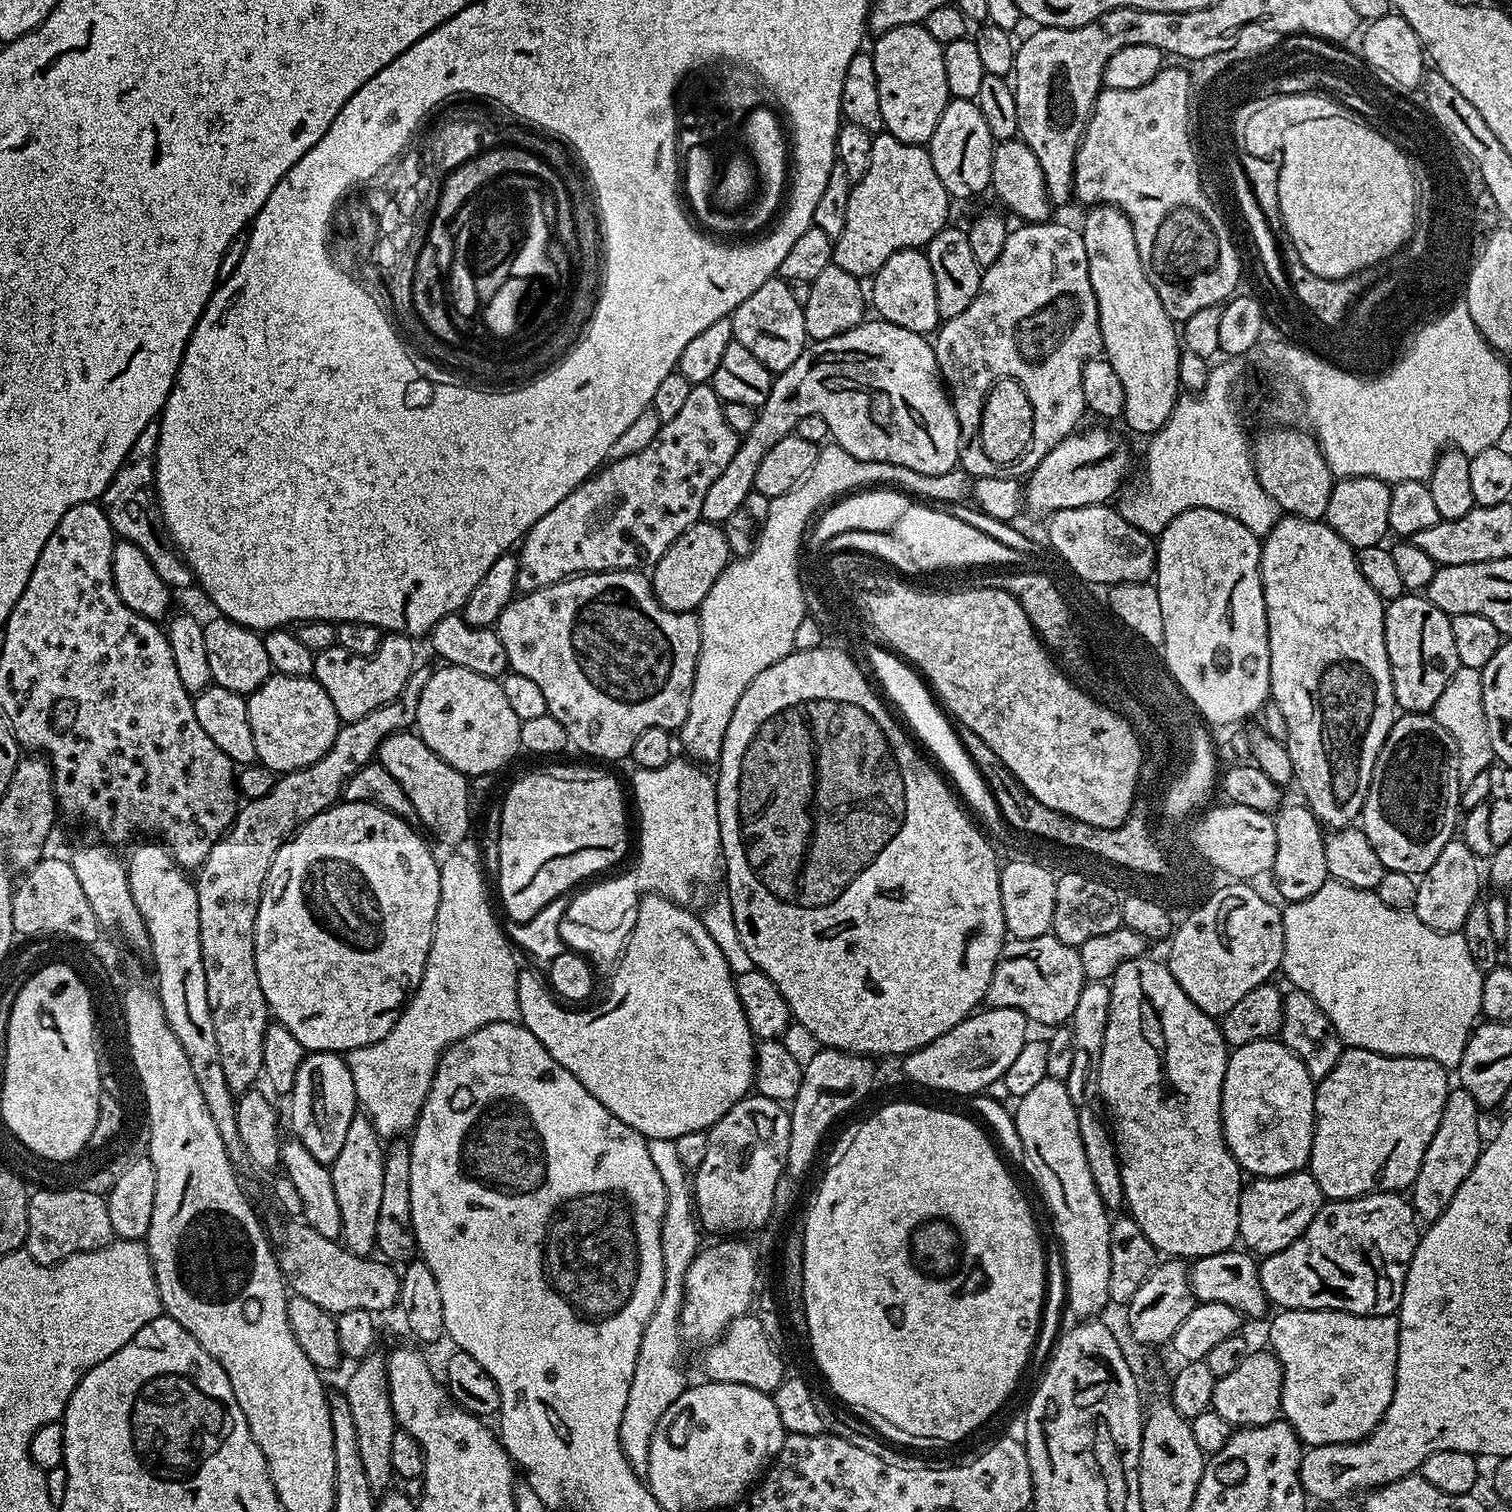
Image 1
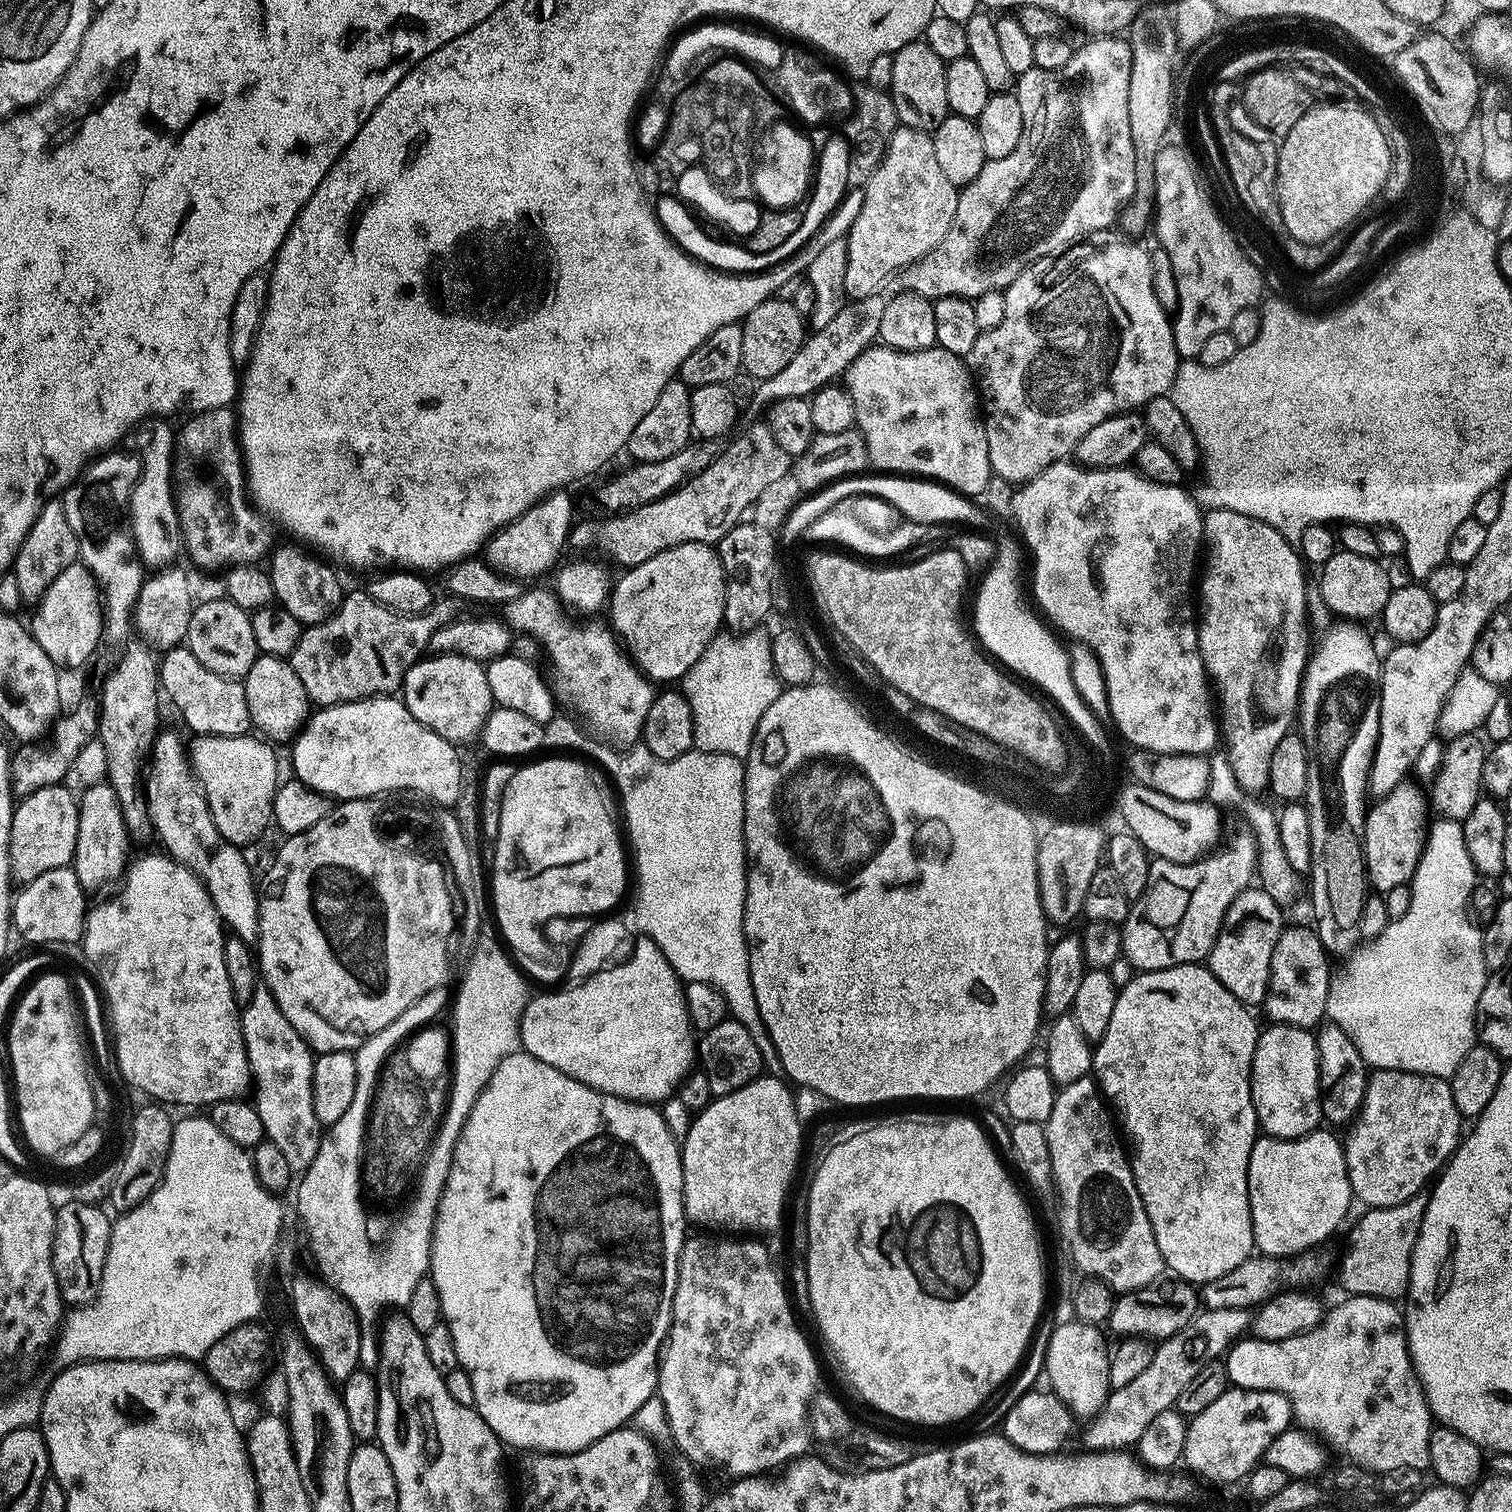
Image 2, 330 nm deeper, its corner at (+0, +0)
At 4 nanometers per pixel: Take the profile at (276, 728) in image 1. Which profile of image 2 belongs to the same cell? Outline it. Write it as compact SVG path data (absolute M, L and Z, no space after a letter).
M257 655L254 666L250 666L242 683L252 727L257 733L265 732L260 734L267 737L269 741L288 739L291 741L308 723L310 695L300 673L287 659L279 656Z

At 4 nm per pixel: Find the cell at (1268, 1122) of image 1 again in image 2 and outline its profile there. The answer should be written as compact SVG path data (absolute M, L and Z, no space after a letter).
M1272 1024L1268 1029L1261 1031L1256 1038L1256 1049L1252 1059L1252 1101L1256 1111L1256 1123L1262 1129L1263 1135L1273 1136L1275 1140L1297 1140L1299 1136L1307 1136L1321 1127L1320 1115L1320 1083L1318 1082L1318 1050L1316 1049L1315 1035L1309 1029L1295 1028L1289 1024Z

